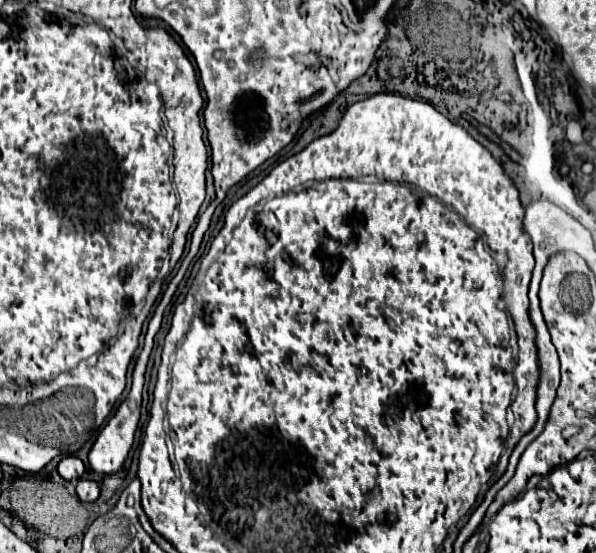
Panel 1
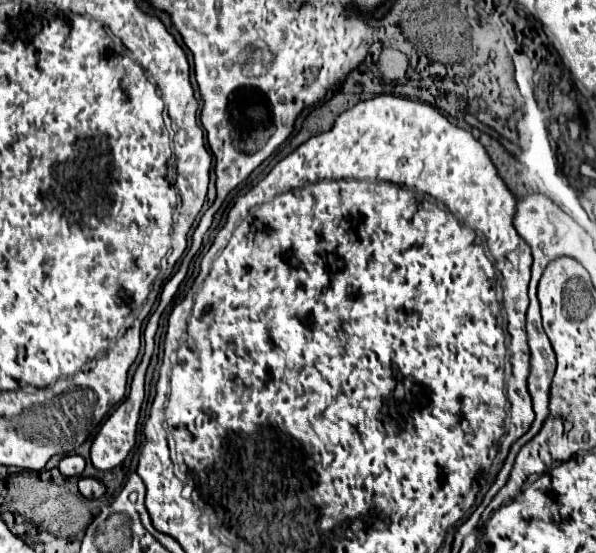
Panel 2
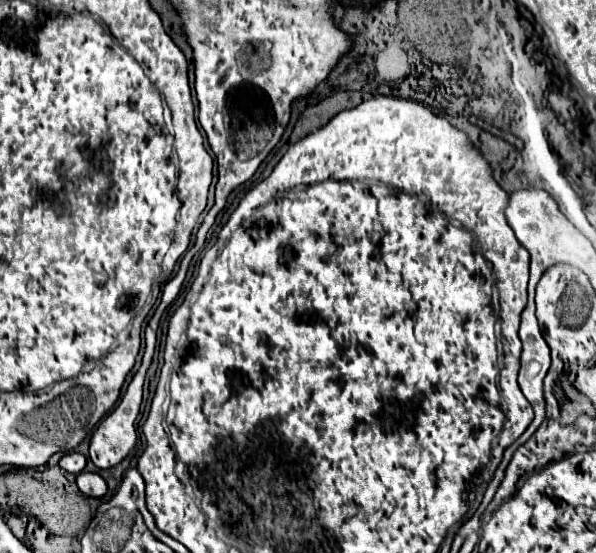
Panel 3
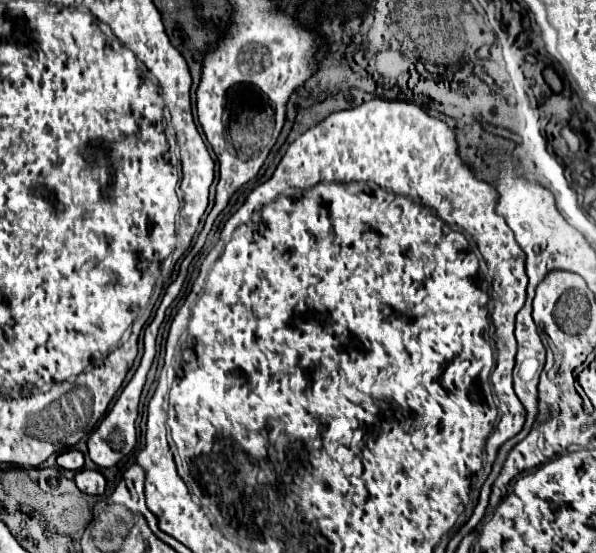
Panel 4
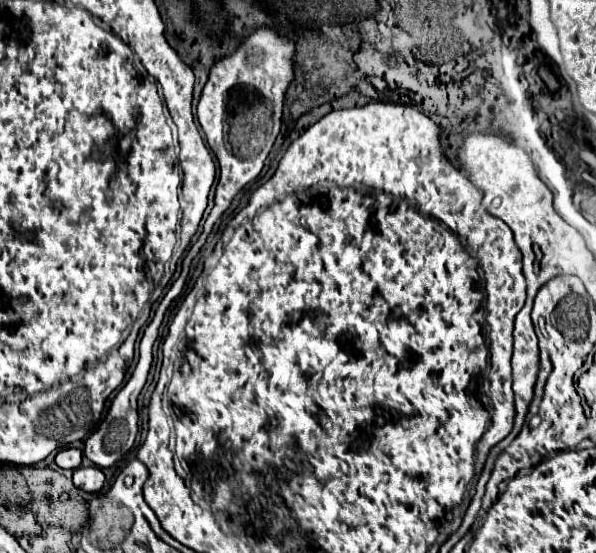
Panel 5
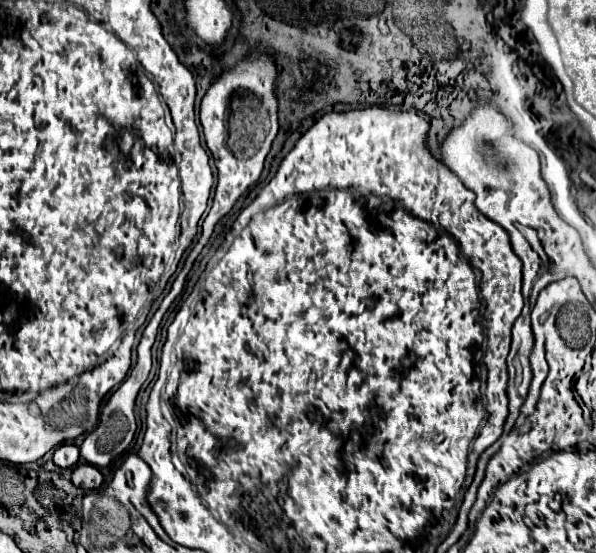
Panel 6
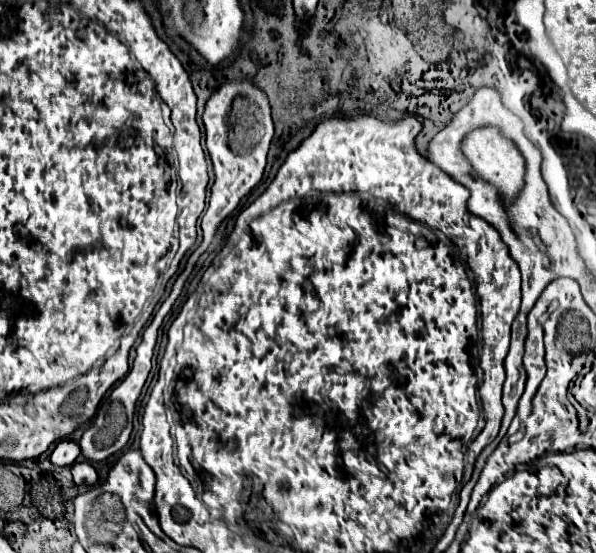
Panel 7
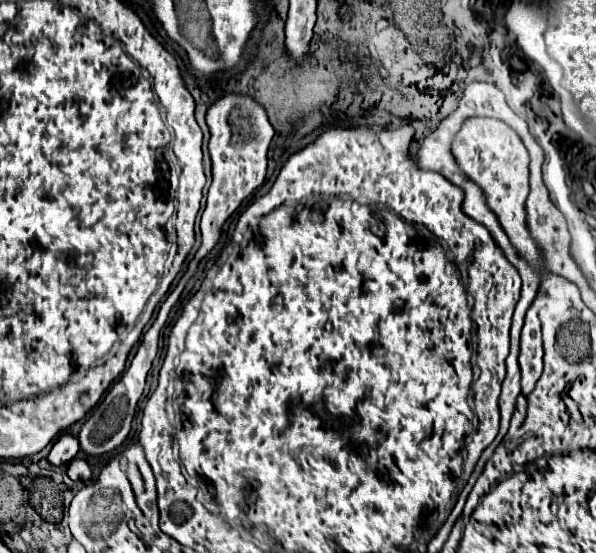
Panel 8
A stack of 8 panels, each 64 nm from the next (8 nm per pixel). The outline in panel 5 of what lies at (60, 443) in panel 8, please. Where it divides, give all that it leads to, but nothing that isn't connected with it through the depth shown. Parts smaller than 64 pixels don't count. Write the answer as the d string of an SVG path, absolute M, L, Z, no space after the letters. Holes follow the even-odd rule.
M62 448L58 454L56 454L56 464L60 468L70 468L70 470L76 470L82 462L82 452L78 448Z

